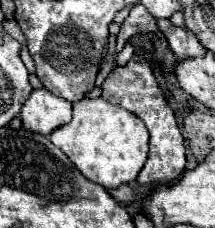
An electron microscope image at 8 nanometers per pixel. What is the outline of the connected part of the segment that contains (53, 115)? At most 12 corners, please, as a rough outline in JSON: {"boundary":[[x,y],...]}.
{"boundary":[[46,88],[32,90],[20,118],[48,136],[70,122],[72,104]]}

